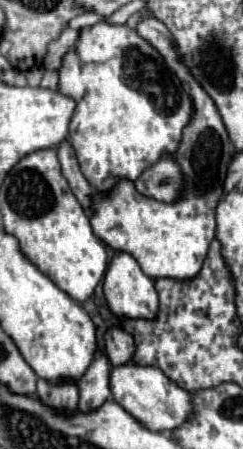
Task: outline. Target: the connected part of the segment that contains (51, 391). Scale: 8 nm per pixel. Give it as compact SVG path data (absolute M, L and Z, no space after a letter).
M38 379L36 395L48 407L54 407L54 409L64 411L64 413L74 413L76 411L76 405L78 405L78 385L76 383L52 385L46 379Z

